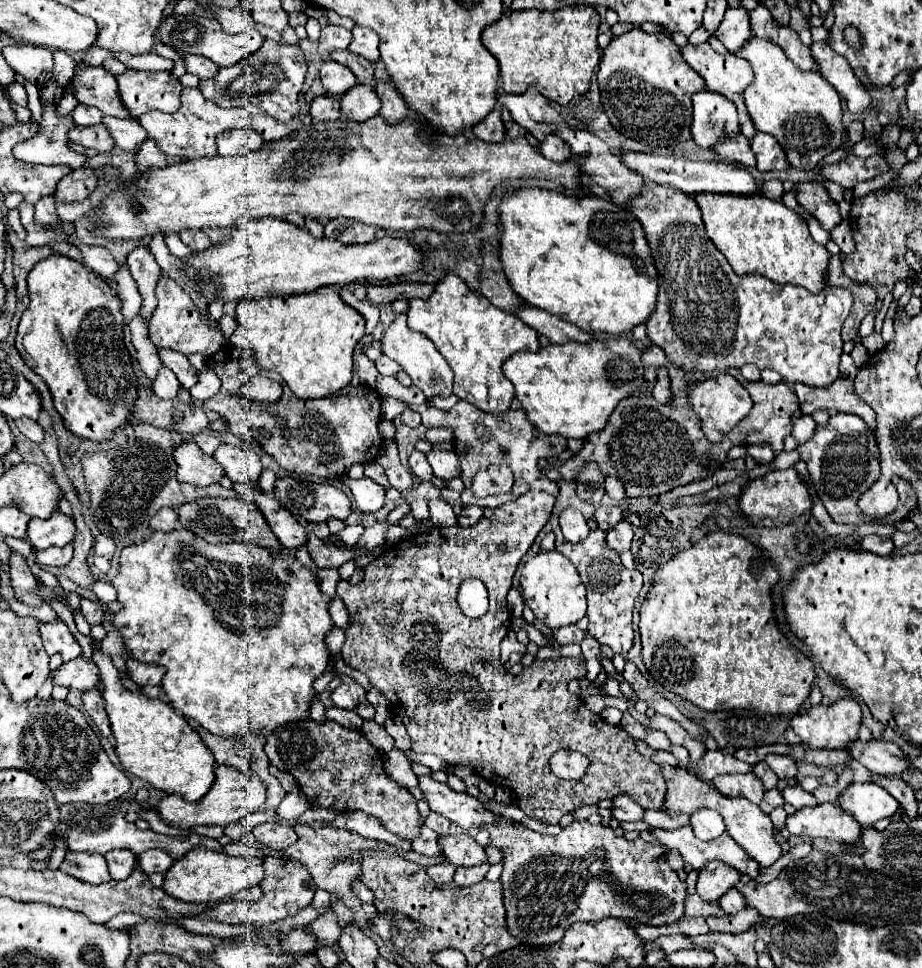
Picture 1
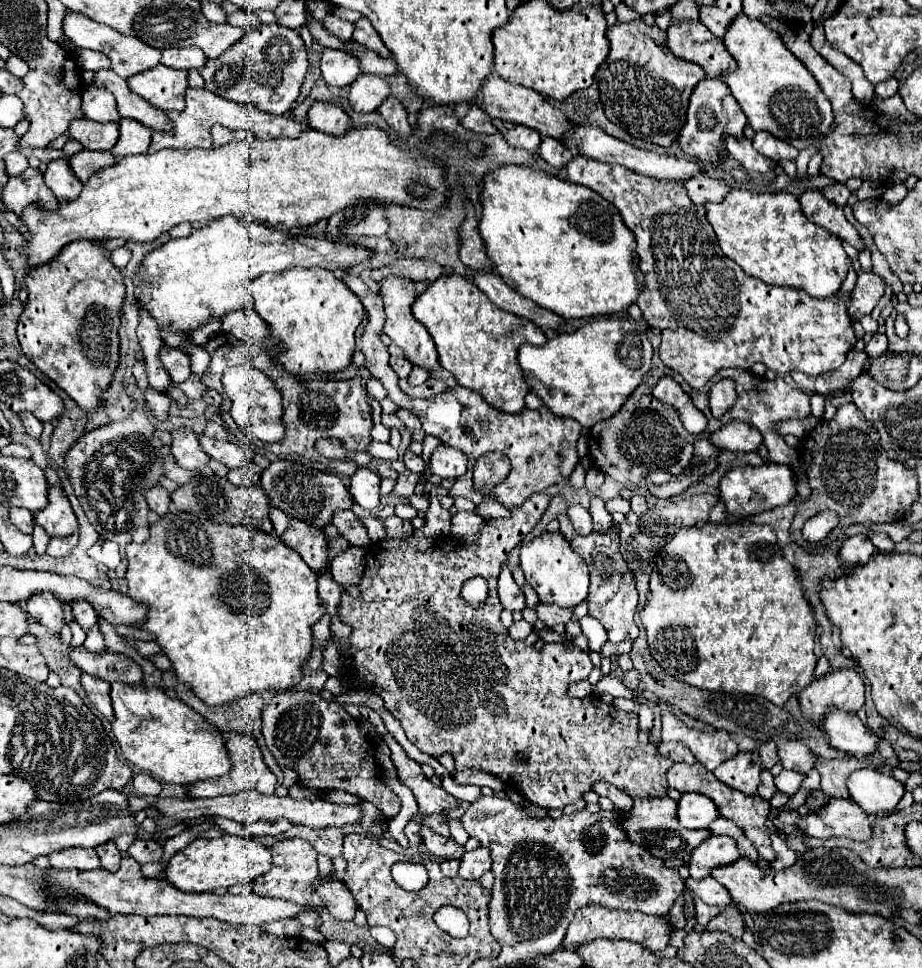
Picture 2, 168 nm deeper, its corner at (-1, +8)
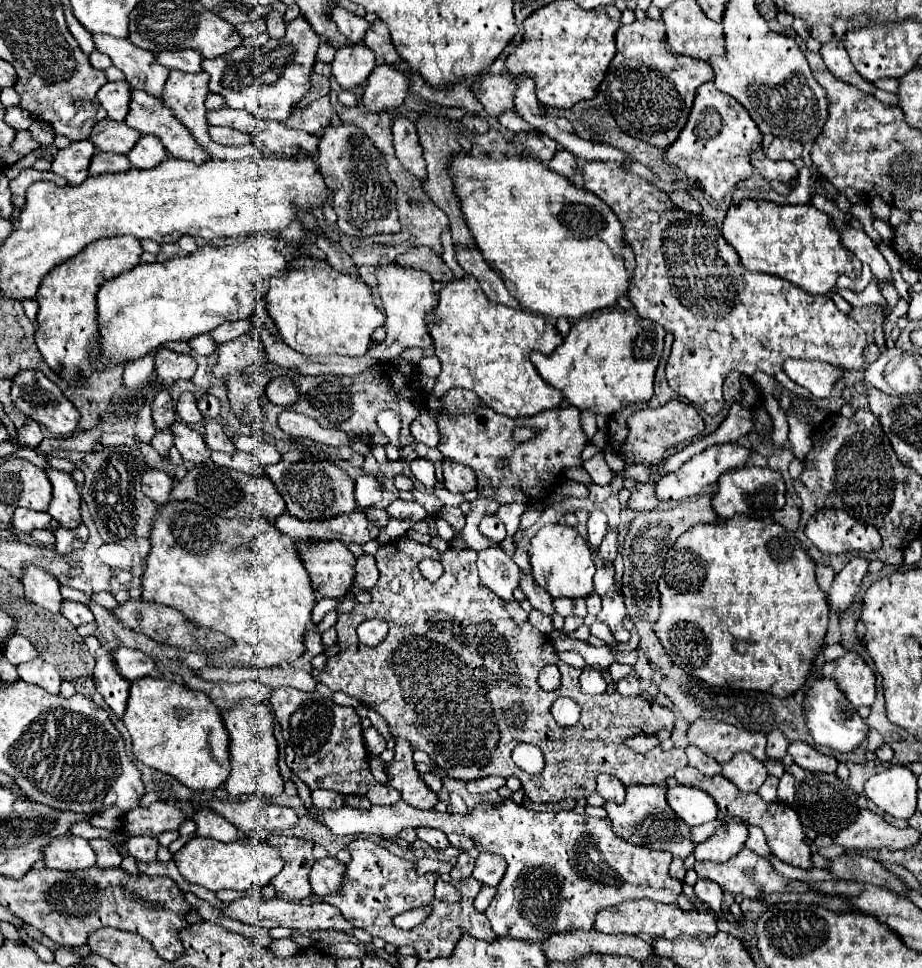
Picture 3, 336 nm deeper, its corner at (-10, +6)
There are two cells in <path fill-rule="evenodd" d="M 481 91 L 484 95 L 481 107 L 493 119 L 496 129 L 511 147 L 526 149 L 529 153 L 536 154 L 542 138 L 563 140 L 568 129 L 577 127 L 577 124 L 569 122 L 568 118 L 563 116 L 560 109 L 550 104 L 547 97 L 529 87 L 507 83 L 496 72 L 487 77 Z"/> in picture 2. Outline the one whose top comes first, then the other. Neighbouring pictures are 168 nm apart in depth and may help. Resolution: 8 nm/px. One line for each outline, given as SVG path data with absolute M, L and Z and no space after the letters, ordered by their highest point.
M496 72L490 74L482 85L482 95L484 95L482 108L491 119L500 119L501 121L511 122L514 124L523 125L538 131L542 138L553 137L553 139L563 140L568 129L577 127L577 124L569 122L566 116L563 116L562 111L554 107L553 104L547 101L547 97L524 87L507 83L505 79L501 79Z
M493 119L498 132L502 134L508 145L511 147L518 147L526 149L529 153L536 154L538 146L542 140L542 136L535 129L525 127L523 125L514 124L511 122L501 121L500 119Z

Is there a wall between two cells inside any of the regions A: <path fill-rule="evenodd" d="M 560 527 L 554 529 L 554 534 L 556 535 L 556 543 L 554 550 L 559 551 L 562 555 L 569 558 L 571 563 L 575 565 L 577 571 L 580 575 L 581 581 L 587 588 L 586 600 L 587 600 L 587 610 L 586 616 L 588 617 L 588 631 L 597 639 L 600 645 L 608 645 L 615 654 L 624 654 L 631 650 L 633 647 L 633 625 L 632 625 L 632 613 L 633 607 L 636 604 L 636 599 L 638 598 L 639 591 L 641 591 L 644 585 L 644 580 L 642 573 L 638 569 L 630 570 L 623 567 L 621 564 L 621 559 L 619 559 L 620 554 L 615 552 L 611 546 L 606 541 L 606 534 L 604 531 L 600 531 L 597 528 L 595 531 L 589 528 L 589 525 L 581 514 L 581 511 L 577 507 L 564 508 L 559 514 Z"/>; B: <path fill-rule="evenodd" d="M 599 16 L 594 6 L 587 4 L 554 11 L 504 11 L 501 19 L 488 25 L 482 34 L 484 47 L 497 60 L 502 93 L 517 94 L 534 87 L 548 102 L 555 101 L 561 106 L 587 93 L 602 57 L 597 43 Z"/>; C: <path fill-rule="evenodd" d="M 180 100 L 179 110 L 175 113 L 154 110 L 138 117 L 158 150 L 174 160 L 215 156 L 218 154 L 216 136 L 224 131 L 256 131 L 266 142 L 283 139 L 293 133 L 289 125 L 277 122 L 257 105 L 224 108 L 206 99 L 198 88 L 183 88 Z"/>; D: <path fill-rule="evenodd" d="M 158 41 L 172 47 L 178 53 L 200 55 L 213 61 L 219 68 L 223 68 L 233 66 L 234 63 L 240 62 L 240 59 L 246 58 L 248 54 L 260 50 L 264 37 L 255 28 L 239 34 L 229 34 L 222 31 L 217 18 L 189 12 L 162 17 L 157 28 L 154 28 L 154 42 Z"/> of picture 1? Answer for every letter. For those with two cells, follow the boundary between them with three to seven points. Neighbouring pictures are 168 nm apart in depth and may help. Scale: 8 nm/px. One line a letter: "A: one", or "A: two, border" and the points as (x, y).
A: two, border (559, 527), (562, 535), (570, 542), (578, 542), (584, 539), (592, 530)
B: one
C: one
D: one

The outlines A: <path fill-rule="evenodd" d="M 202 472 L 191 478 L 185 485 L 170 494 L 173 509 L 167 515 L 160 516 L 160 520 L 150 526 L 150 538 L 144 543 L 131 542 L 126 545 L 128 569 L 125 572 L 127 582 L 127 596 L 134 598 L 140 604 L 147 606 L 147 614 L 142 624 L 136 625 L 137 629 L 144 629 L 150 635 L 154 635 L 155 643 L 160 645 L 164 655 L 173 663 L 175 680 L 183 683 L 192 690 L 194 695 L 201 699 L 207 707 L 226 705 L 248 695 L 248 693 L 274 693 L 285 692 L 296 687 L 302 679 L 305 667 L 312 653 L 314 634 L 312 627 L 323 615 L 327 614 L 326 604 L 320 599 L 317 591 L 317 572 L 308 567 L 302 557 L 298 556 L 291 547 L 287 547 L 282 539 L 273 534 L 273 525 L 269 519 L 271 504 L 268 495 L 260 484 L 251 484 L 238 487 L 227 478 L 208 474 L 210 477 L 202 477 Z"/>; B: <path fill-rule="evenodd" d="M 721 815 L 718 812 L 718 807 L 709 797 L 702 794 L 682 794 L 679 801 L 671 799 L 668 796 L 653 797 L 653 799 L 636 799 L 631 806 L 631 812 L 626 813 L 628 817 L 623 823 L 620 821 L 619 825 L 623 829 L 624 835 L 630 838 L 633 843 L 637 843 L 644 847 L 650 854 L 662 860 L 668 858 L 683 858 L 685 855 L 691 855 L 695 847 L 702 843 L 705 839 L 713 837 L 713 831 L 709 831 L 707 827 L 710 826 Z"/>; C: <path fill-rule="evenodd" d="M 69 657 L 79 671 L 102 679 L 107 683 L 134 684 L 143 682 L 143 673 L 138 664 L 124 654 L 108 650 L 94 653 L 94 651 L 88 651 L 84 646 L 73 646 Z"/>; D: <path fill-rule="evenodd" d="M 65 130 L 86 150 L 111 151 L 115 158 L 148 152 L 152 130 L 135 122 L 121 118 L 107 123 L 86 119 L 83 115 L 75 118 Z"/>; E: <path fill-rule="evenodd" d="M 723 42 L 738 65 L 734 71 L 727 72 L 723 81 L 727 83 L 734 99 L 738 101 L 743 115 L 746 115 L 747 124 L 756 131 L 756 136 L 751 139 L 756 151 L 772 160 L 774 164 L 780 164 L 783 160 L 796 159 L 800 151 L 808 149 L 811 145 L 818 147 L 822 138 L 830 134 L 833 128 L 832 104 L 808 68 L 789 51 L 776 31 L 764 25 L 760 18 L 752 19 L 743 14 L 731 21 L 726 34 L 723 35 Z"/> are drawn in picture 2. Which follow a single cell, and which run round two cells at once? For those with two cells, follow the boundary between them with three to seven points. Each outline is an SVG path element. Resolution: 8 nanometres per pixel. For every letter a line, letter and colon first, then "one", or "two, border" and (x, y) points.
A: two, border (173, 508), (193, 512), (200, 517), (208, 518), (214, 522), (246, 524), (272, 534)
B: two, border (677, 801), (677, 819), (685, 827), (706, 829)
C: one
D: two, border (118, 122), (118, 136), (111, 150)
E: two, border (756, 132), (758, 130), (767, 130), (793, 146), (798, 152)

